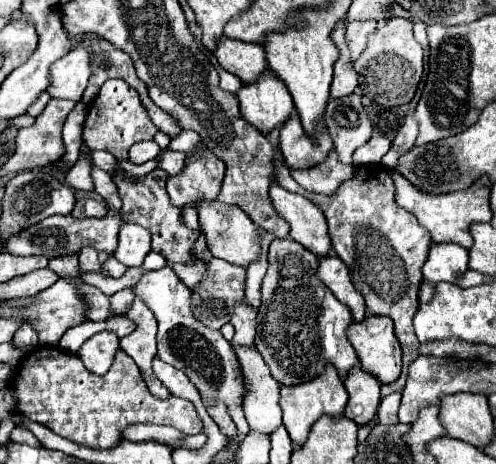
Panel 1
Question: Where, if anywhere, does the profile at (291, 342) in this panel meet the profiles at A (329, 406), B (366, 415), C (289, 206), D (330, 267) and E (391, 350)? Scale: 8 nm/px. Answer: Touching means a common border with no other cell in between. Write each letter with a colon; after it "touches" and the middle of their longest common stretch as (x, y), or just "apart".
A: touches (316, 375)
B: touches (349, 370)
C: touches (304, 246)
D: touches (331, 291)
E: touches (351, 343)

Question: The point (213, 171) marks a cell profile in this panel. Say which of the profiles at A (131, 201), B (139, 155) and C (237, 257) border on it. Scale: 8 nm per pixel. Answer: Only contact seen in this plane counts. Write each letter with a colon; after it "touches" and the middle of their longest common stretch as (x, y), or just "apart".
A: touches (169, 196)
B: apart
C: touches (205, 199)

